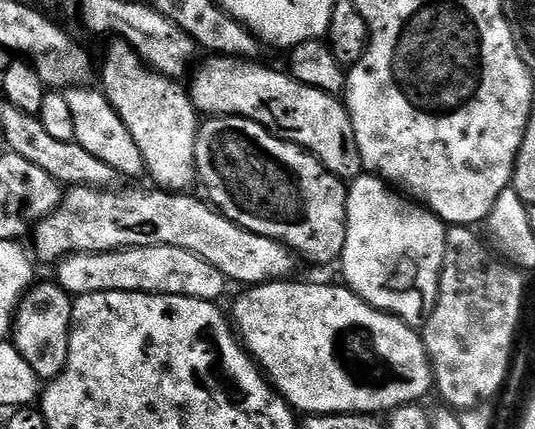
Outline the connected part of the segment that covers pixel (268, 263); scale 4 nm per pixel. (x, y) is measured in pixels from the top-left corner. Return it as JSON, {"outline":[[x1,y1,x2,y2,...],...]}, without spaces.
{"outline":[[79,184,73,185,72,190,63,195,59,206,53,214,48,214,34,227,36,234,36,250,34,254,41,262,59,263,74,254,98,254,104,251,119,251,131,247,173,246,182,248,186,252,196,254,202,260,218,268,225,279,245,282,245,287,261,285,269,280,285,279,292,270,293,251,283,242,275,242,261,234,250,232,238,223,230,221,227,214,221,212,215,205,207,201,199,202,191,198,188,192,169,192,161,188,152,190,120,190,115,194,112,188,96,188,91,192,89,187]]}

